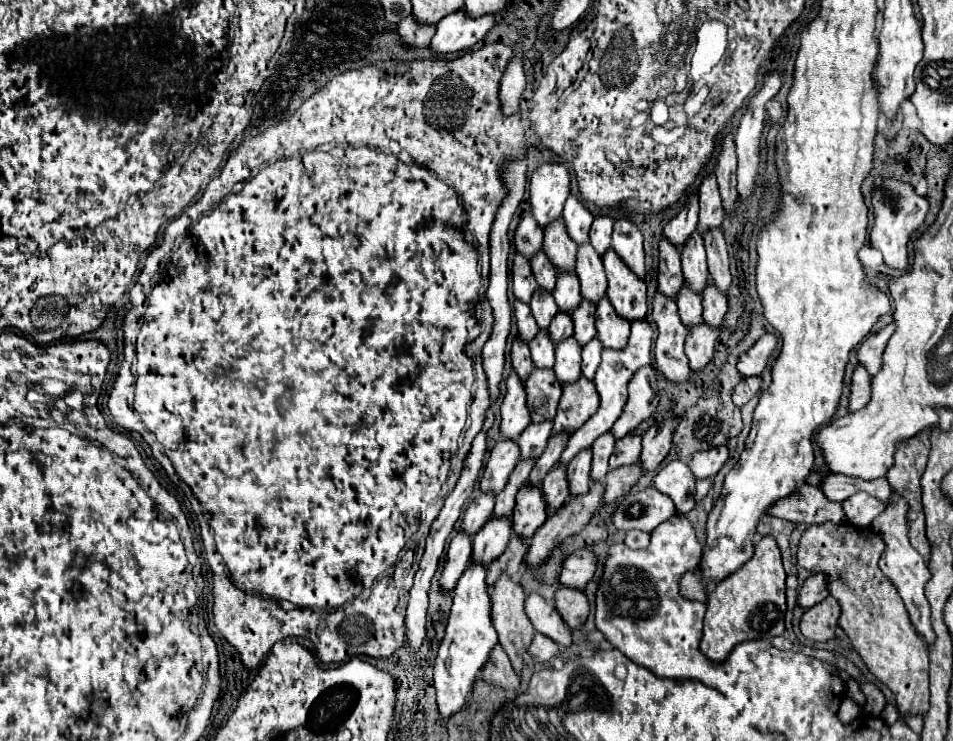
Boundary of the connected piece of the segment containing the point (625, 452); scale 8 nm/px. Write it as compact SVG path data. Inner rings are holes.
M626 435L624 439L616 441L614 453L610 457L610 469L634 465L638 463L638 457L640 457L640 435Z

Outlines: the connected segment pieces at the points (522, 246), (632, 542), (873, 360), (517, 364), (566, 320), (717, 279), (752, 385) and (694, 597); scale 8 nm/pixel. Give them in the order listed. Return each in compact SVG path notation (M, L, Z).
M526 213L516 229L514 235L514 247L520 251L528 261L542 249L542 231L536 225L532 213Z
M630 530L624 543L630 547L630 549L646 549L648 543L650 543L650 534L644 533L640 530Z
M890 323L886 327L878 329L876 333L872 333L870 337L866 337L866 341L860 345L858 359L868 369L868 373L876 375L880 371L880 361L882 361L884 345L888 343L888 337L892 337L892 331L896 331L896 325Z
M518 339L512 345L512 367L514 367L514 371L522 383L526 383L528 373L532 373L532 367L534 367L530 353L528 353L528 345L518 341Z
M558 313L554 317L554 321L552 321L552 325L548 327L548 333L550 333L550 337L552 337L554 343L566 341L574 333L574 329L572 329L572 317L566 315L566 313Z
M712 229L704 235L704 245L708 253L708 271L710 279L716 287L720 287L720 293L728 295L728 289L732 285L730 275L730 263L728 263L728 247L722 235L722 229Z
M752 377L752 379L744 379L742 383L738 383L736 385L736 389L734 389L734 395L732 395L732 399L734 399L734 405L736 407L742 407L742 405L746 405L754 395L756 395L756 391L758 391L758 377Z
M688 571L680 577L680 595L688 601L706 601L706 589L698 583L698 575L694 571Z

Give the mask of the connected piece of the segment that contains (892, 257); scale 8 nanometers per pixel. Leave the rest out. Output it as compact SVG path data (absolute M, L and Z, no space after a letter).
M894 179L882 181L880 189L874 189L872 193L872 205L874 205L874 225L870 233L870 245L882 251L884 263L892 269L908 269L910 267L910 241L918 227L924 223L928 213L928 201L926 197L918 197L914 189L908 183L900 183Z

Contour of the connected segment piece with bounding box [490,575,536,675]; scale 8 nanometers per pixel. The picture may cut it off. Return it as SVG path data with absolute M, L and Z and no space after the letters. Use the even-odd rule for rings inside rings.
M504 575L490 591L490 597L494 597L492 623L498 631L498 643L504 647L512 661L512 667L520 675L522 655L528 651L528 645L532 643L532 637L536 633L536 629L532 629L532 623L528 621L528 615L524 613L526 595L520 583Z

